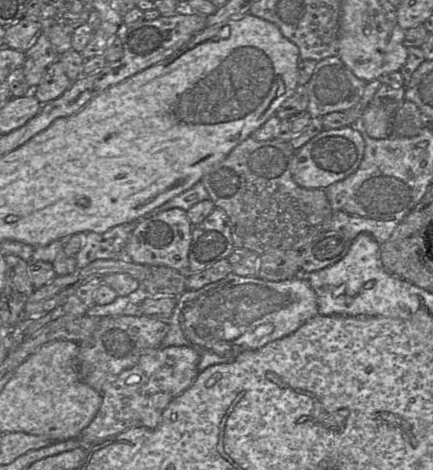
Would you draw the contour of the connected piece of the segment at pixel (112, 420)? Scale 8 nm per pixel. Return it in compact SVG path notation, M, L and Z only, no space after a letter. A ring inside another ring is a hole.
M187 346L157 347L144 352L133 367L123 370L114 380L109 380L104 385L101 393L102 403L96 416L77 437L81 448L101 443L133 427L156 428L161 420L163 410L175 397L189 388L194 382L198 375L197 365L199 359L199 353Z

